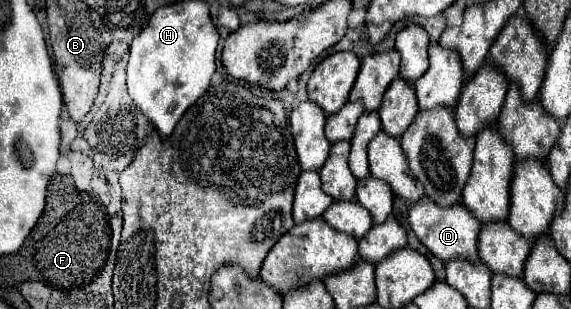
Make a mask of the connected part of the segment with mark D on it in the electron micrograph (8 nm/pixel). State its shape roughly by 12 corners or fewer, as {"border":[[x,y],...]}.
{"border":[[413,202],[409,224],[439,260],[477,262],[481,222],[461,202]]}

